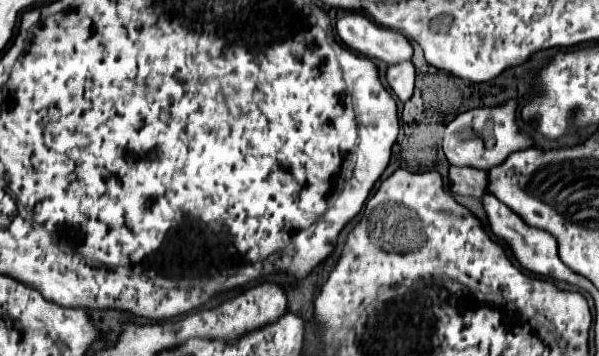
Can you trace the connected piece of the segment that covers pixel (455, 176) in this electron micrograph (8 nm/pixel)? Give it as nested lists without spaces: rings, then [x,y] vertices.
[[[450,167],[450,189],[456,195],[470,195],[482,199],[488,195],[486,191],[486,171],[478,171],[472,167]]]

